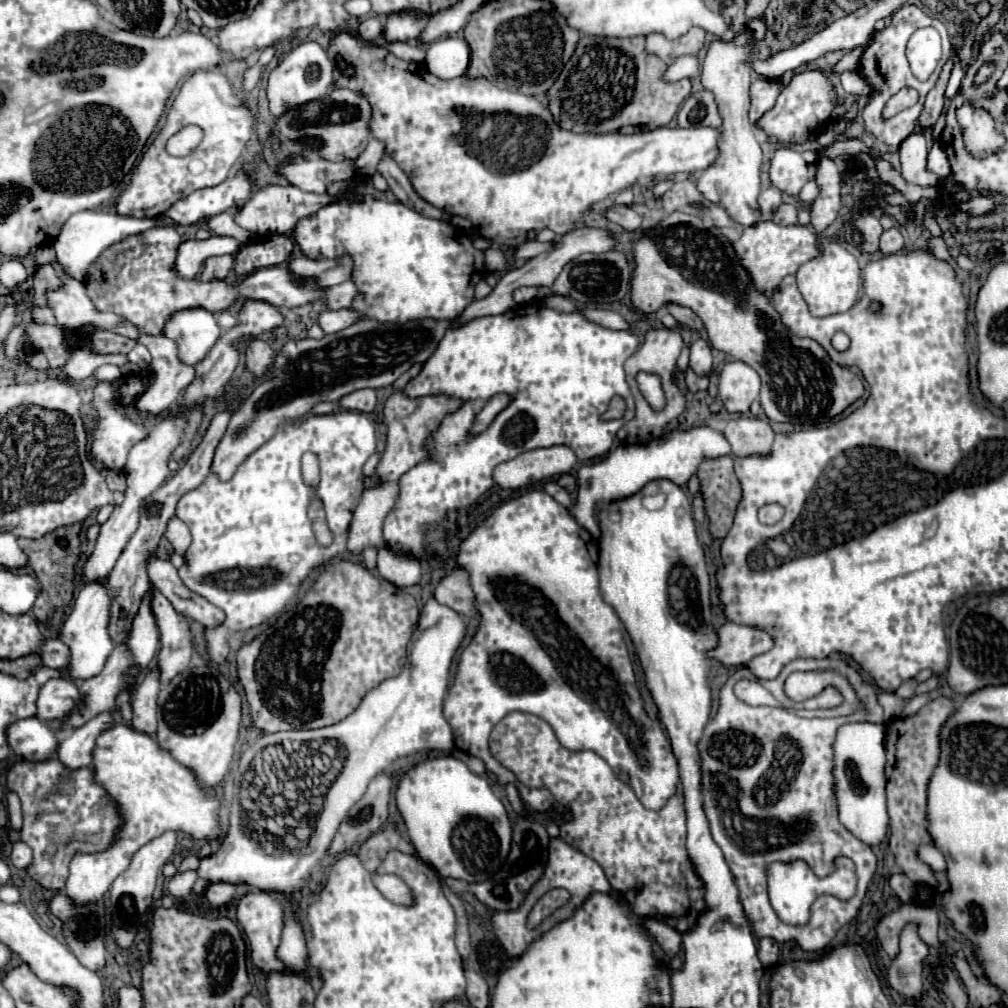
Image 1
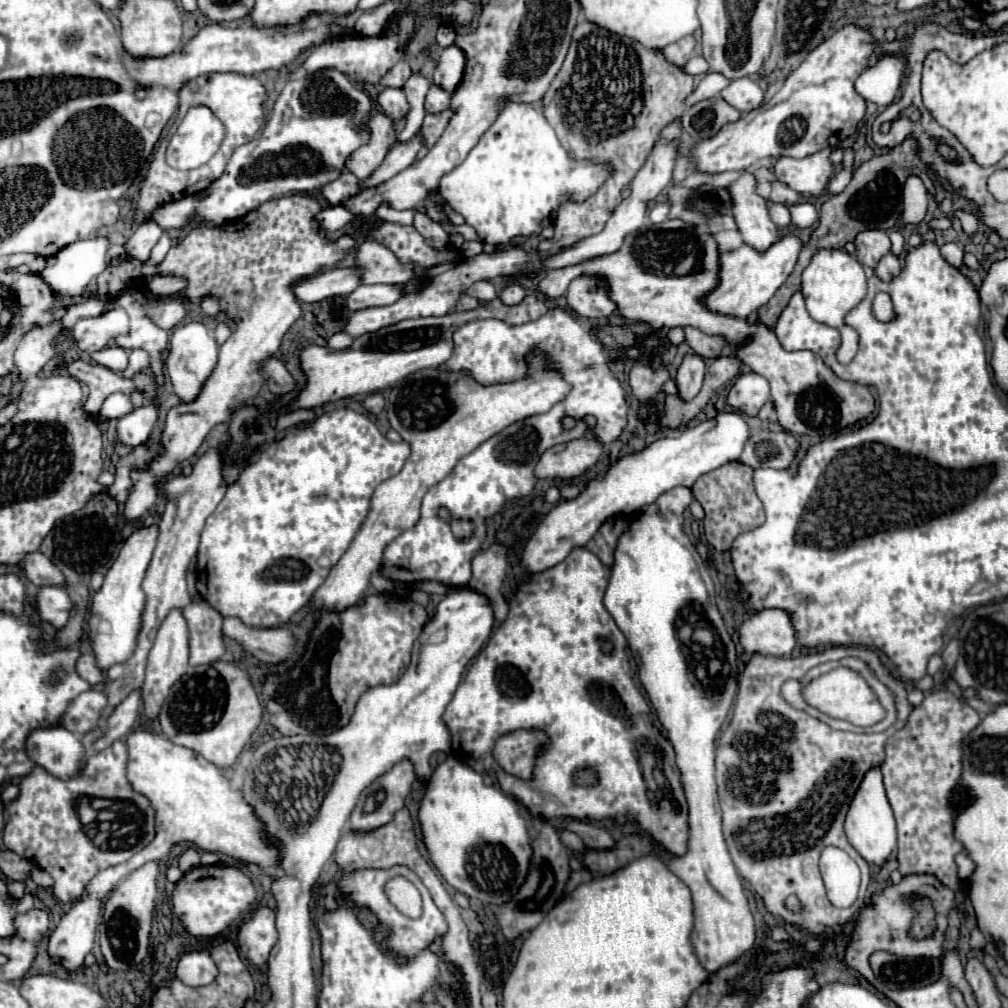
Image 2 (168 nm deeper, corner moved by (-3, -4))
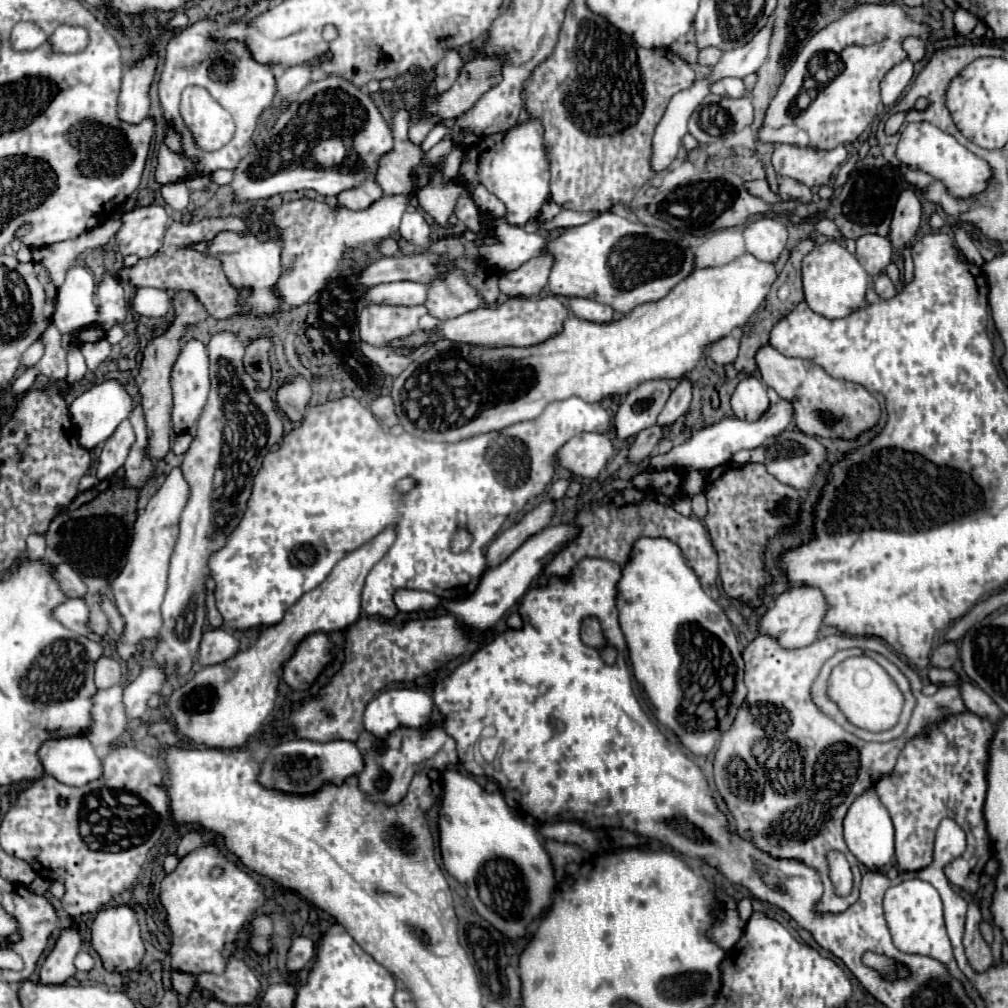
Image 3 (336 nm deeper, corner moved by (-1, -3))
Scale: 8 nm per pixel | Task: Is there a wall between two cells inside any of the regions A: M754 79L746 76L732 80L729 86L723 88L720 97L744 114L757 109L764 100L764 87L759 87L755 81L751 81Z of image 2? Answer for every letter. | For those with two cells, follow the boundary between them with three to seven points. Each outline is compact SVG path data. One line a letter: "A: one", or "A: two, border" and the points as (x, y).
A: one

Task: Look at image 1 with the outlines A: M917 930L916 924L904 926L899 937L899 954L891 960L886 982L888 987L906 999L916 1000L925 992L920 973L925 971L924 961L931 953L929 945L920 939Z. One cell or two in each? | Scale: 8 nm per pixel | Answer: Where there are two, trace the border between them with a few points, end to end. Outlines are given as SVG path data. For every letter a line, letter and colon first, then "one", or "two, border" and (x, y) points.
A: one

